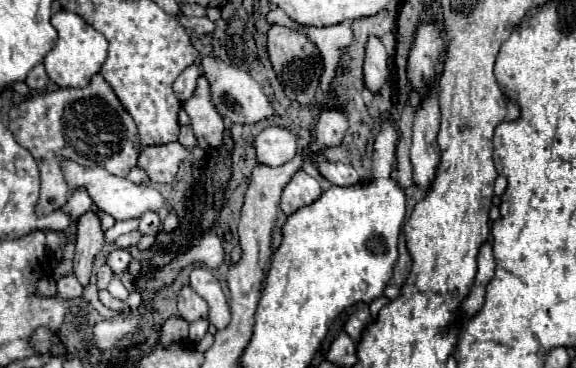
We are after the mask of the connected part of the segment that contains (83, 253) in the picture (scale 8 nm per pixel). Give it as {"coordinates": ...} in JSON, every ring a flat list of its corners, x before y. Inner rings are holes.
{"coordinates":[[87,212,79,218,77,224,77,242,75,242,75,258,73,258,73,274,77,276,83,288,91,282,91,268,95,254,103,248,103,230,101,220]]}

